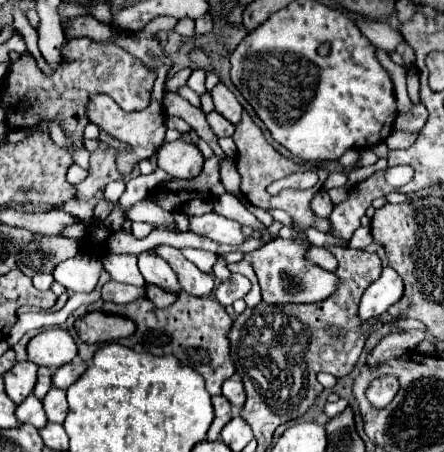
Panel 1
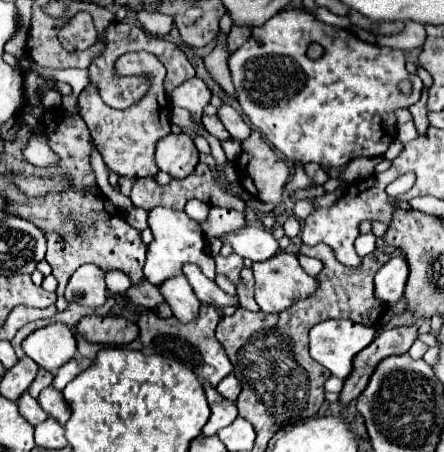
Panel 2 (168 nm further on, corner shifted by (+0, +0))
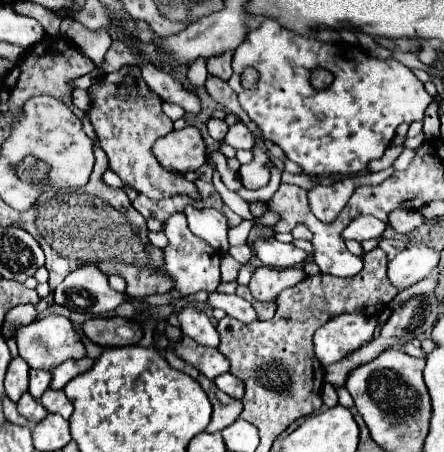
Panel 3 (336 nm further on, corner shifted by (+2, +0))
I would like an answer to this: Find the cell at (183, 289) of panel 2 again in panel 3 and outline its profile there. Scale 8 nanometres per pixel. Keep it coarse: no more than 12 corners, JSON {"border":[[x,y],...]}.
{"border":[[204,312],[178,314],[182,334],[206,348],[218,348],[220,336]]}

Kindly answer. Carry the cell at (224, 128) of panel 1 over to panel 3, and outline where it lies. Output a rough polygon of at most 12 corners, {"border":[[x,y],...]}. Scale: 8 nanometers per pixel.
{"border":[[218,118],[208,120],[208,132],[214,140],[224,140],[228,124]]}

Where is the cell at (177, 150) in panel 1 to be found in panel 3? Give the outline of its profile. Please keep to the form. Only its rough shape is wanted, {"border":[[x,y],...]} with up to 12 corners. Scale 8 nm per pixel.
{"border":[[196,126],[172,130],[154,144],[164,168],[186,174],[206,162]]}

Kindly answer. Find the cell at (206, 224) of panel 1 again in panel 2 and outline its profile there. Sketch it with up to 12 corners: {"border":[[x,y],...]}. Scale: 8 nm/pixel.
{"border":[[250,226],[222,234],[236,254],[252,262],[280,250],[272,232]]}

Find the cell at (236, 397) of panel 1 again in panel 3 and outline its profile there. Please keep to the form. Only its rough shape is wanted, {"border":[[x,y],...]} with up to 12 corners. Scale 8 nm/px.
{"border":[[232,374],[214,382],[232,398],[244,396],[244,384]]}

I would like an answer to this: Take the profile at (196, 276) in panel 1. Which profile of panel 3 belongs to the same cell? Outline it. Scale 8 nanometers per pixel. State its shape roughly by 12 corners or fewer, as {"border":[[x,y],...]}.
{"border":[[212,292],[212,308],[224,310],[238,322],[258,320],[252,304],[236,294]]}

